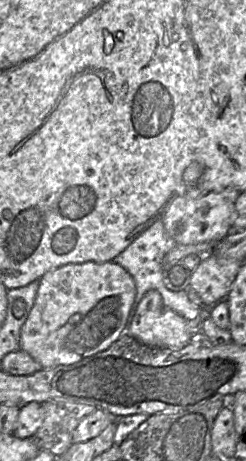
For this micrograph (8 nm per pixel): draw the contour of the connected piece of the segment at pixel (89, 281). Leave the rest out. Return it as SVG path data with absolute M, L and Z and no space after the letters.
M113 261L71 263L50 270L39 279L34 305L21 328L19 348L31 355L44 369L72 364L103 351L127 332L128 316L135 295L134 279Z

